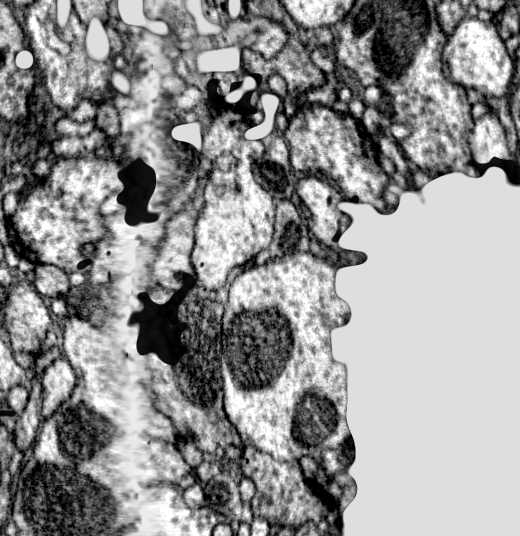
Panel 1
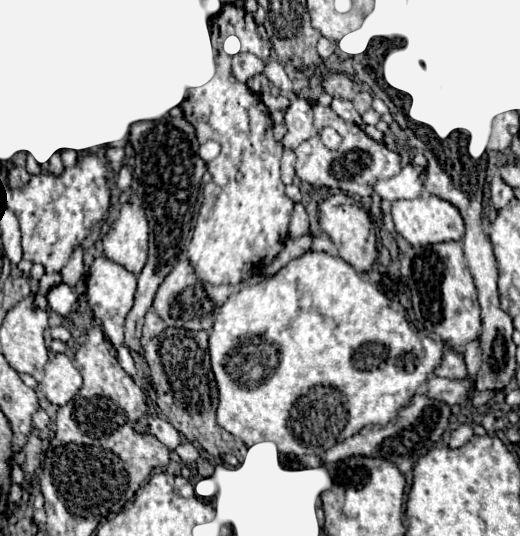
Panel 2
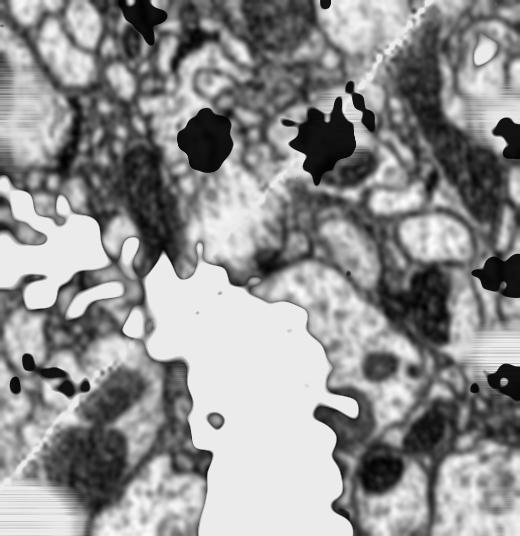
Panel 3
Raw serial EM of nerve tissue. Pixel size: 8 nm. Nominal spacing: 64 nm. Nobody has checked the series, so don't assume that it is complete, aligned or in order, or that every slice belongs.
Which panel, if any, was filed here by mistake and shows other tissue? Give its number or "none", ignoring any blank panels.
none

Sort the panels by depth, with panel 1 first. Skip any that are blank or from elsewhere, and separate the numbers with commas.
1, 2, 3

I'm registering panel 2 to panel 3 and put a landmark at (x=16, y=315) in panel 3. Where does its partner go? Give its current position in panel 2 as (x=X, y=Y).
(x=13, y=319)

